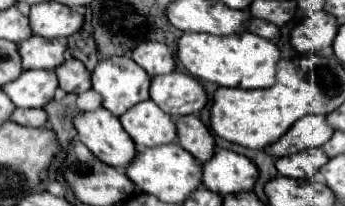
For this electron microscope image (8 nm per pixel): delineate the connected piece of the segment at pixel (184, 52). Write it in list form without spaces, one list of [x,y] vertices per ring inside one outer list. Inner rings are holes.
[[[239,32],[231,36],[213,34],[183,34],[177,42],[177,58],[185,70],[197,80],[207,80],[229,88],[269,88],[275,84],[275,64],[279,60],[279,50],[273,42],[259,38],[251,32]]]

